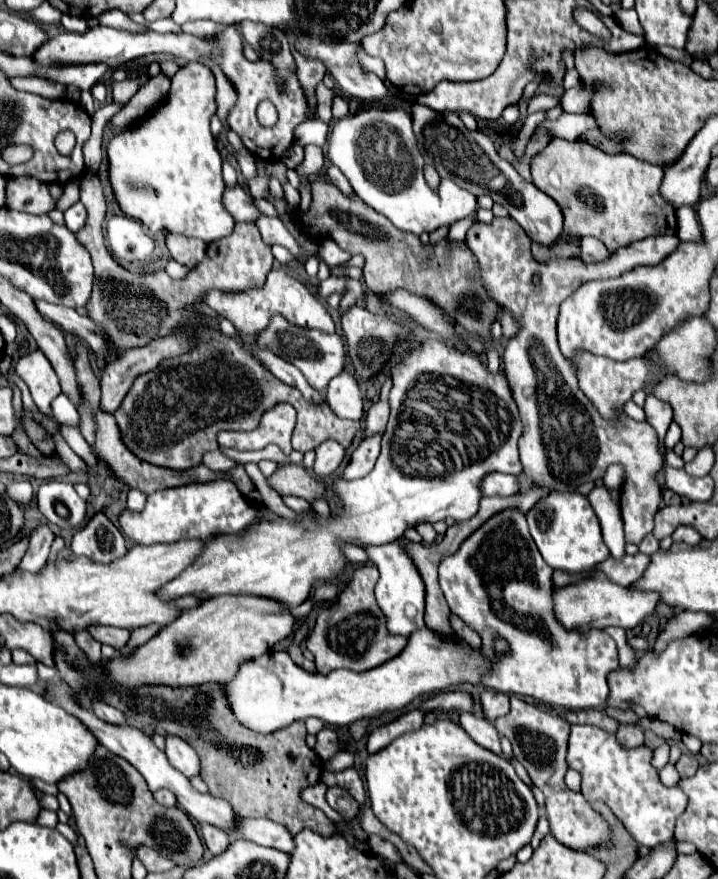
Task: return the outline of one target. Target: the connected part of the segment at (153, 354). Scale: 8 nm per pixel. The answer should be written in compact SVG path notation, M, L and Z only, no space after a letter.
M177 331L177 335L169 335L165 339L155 339L153 343L149 343L145 347L137 347L133 351L127 351L125 355L121 355L121 359L115 359L113 363L109 363L107 369L103 371L103 377L101 377L101 391L103 391L101 409L105 413L115 413L119 409L121 401L123 401L123 395L129 391L129 387L133 383L133 377L137 377L137 373L151 371L153 367L157 367L157 363L161 359L169 359L173 355L181 355L181 351L185 351L185 347L189 347L189 337L187 337L187 333Z

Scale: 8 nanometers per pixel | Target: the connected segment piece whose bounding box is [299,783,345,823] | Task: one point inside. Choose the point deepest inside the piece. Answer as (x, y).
(315, 795)

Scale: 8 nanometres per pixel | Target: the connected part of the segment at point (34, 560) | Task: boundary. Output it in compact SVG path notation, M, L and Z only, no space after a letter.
M39 525L35 529L35 533L29 539L29 549L25 553L25 557L21 559L21 563L17 565L21 571L29 571L29 573L37 573L41 567L45 567L47 559L49 559L49 549L53 543L53 533L47 525Z

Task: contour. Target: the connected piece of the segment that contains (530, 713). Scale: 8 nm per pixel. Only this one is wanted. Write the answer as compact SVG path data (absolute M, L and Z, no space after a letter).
M511 695L511 711L503 717L495 719L497 731L507 737L513 745L515 759L527 769L531 781L543 791L545 803L547 803L547 819L551 825L553 837L559 839L559 843L565 843L567 847L573 847L577 851L583 851L587 847L599 847L607 845L609 841L609 825L607 821L591 809L591 805L585 801L581 793L569 791L565 787L565 743L569 737L569 723L557 715L551 715L531 703L525 703L517 695Z

